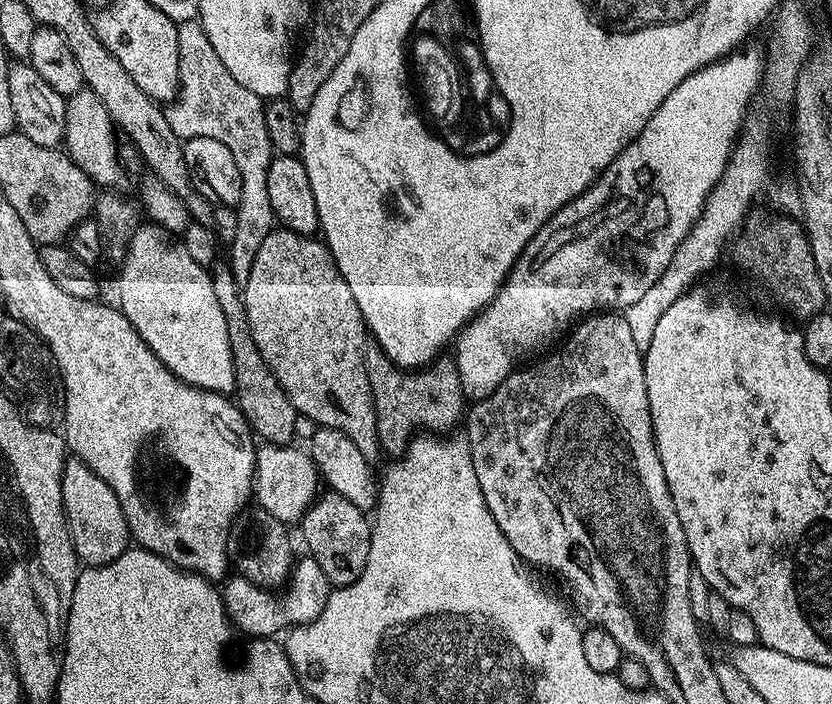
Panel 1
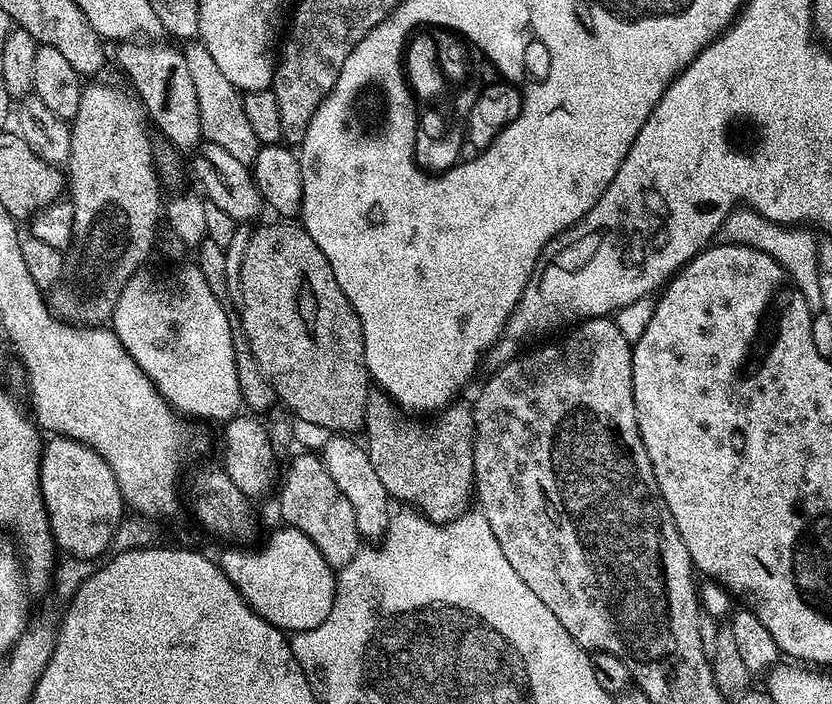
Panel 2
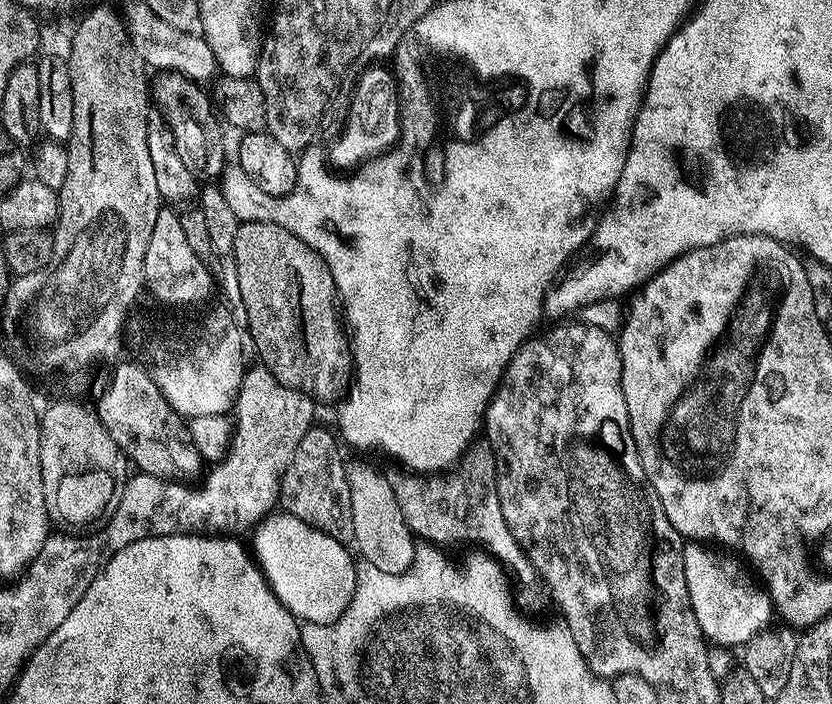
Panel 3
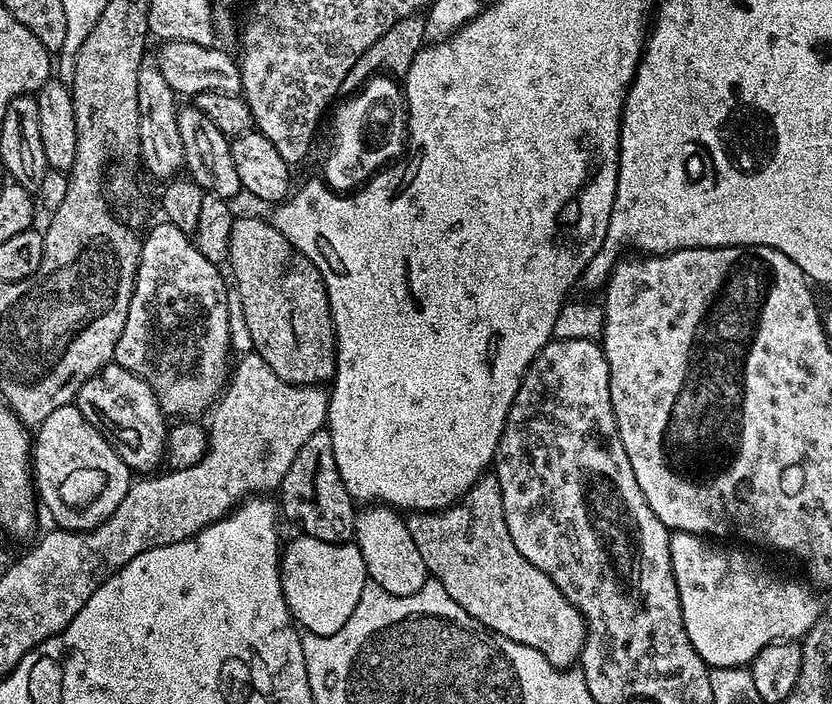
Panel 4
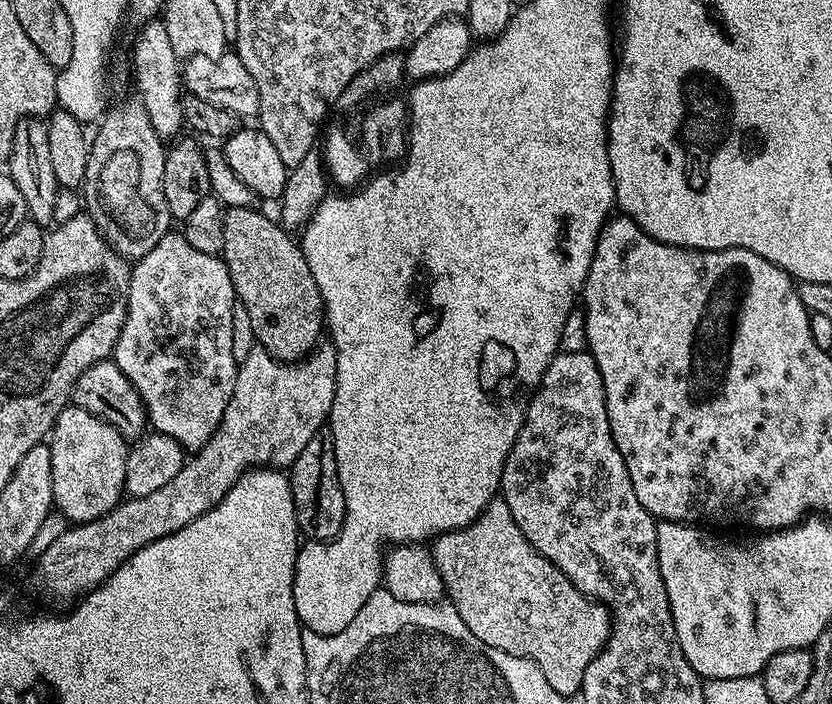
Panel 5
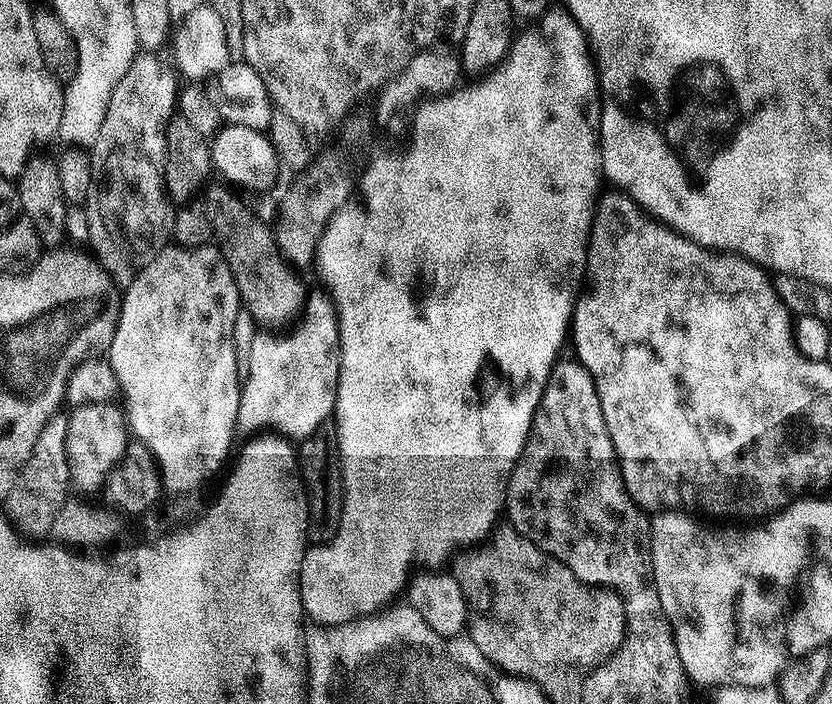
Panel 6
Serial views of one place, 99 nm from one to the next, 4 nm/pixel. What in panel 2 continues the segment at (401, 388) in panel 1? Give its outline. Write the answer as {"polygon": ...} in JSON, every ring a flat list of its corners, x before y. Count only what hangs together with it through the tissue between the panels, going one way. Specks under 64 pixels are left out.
{"polygon":[[372,390,368,393,362,436,365,436,363,439,366,441,370,466,374,466,374,474,378,474,382,486,386,486,389,497,396,499,397,496,404,503,401,505,419,512,435,524,447,524,461,515,469,507,468,496,470,500,474,492,472,443,476,440,476,423,472,417,473,405,460,403,449,404,433,419,437,419,433,424,419,424,416,421,419,419,405,415,388,399,385,392]]}

